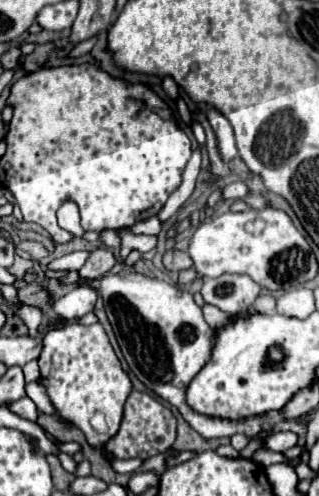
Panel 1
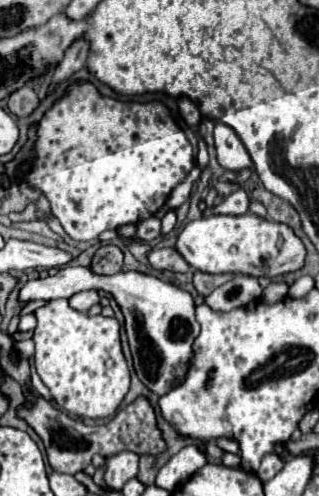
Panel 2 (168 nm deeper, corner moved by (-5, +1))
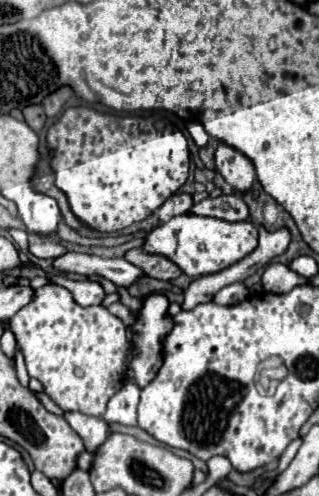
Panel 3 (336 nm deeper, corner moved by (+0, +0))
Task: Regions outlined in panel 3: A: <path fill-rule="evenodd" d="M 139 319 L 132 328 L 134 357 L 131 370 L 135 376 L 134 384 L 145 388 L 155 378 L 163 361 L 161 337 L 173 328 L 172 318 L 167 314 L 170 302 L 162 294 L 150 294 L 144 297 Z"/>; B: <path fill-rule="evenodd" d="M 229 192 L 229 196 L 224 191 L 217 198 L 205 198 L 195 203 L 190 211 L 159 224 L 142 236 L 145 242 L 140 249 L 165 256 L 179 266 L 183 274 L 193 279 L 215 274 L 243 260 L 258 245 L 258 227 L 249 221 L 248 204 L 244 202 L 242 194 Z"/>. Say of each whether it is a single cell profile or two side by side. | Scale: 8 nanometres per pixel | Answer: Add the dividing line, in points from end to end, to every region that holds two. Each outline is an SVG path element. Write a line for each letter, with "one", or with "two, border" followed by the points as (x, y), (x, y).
A: one
B: two, border (189, 211), (201, 215), (219, 217), (228, 221), (248, 220)

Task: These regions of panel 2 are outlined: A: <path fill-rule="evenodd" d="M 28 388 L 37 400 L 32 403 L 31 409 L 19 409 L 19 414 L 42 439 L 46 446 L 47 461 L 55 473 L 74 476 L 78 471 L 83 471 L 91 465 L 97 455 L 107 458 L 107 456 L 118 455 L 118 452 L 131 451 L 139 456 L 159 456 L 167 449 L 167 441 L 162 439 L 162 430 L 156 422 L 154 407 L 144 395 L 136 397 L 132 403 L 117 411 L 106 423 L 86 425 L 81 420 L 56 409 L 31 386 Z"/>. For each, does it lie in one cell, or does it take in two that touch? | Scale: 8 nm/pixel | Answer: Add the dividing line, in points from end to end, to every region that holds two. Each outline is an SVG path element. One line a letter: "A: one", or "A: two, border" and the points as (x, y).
A: one

